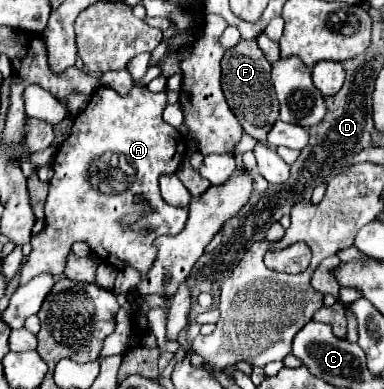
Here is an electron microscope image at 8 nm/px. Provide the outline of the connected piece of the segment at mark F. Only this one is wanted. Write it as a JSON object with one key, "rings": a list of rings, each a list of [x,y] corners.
{"rings":[[[240,41],[234,49],[228,49],[222,57],[222,91],[238,121],[244,127],[244,133],[266,143],[270,125],[278,119],[278,99],[270,81],[270,63],[264,59],[256,41]]]}

